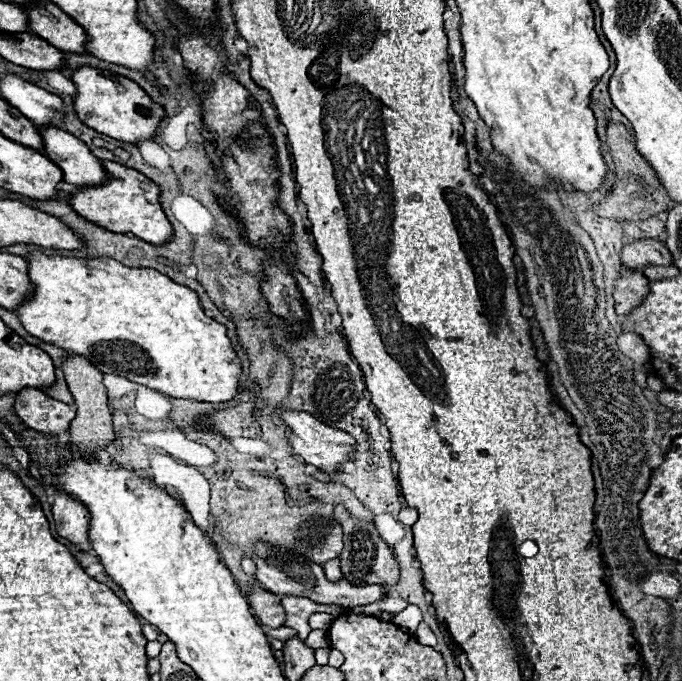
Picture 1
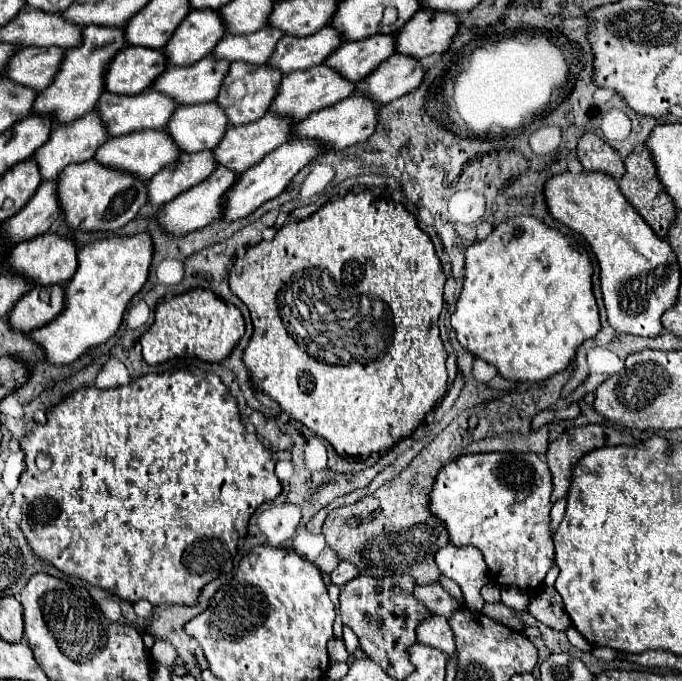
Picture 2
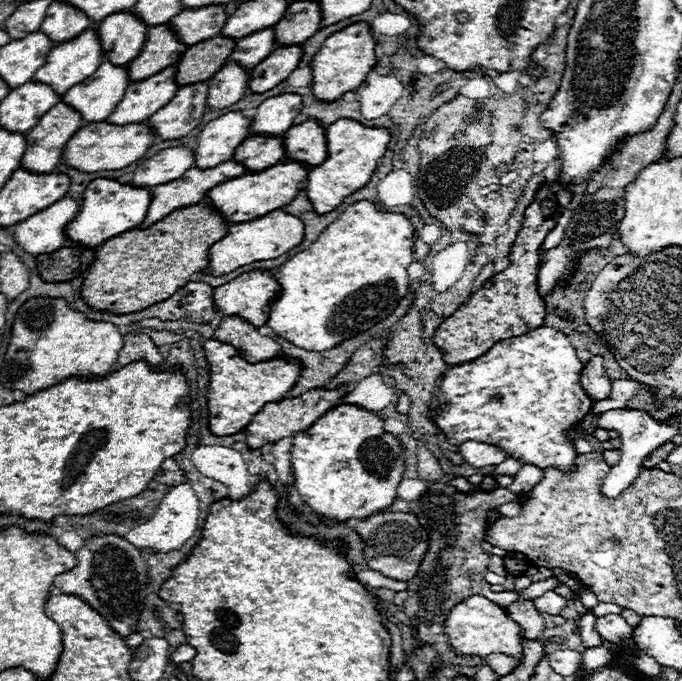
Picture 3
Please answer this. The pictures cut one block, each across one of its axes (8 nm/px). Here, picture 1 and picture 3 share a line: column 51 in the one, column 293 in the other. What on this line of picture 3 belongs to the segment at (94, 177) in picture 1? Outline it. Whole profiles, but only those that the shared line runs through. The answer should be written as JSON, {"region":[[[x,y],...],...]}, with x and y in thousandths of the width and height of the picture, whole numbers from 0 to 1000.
{"region":[[[449,176],[419,194],[419,232],[449,244],[466,244],[478,235],[478,188],[466,176]]]}

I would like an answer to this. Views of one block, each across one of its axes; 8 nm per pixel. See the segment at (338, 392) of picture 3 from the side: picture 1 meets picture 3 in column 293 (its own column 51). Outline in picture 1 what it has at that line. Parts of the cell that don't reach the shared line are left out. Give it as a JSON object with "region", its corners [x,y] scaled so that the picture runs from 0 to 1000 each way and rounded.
{"region":[[[35,570],[23,579],[21,602],[41,628],[73,640],[97,634],[103,628],[103,617],[109,614],[109,602],[100,593],[50,570]]]}

